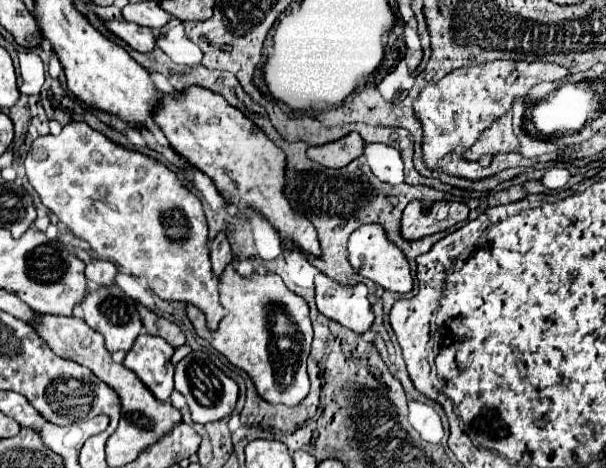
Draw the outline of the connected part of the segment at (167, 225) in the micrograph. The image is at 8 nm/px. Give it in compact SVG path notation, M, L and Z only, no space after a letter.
M67 123L59 135L37 137L25 159L25 169L29 183L39 193L43 205L49 207L79 239L85 239L97 257L113 261L129 275L147 281L149 289L161 299L197 305L207 315L209 329L215 329L221 317L225 317L225 309L219 303L217 277L213 275L209 261L207 217L201 199L193 195L187 181L179 177L177 171L153 161L145 153L113 143L87 123Z

